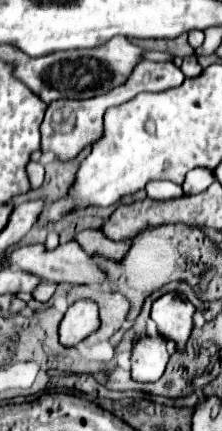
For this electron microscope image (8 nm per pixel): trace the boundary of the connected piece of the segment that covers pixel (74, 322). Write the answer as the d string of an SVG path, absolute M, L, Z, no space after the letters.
M80 299L66 311L60 323L60 343L62 345L78 345L88 335L98 331L100 315L98 305L92 299Z

